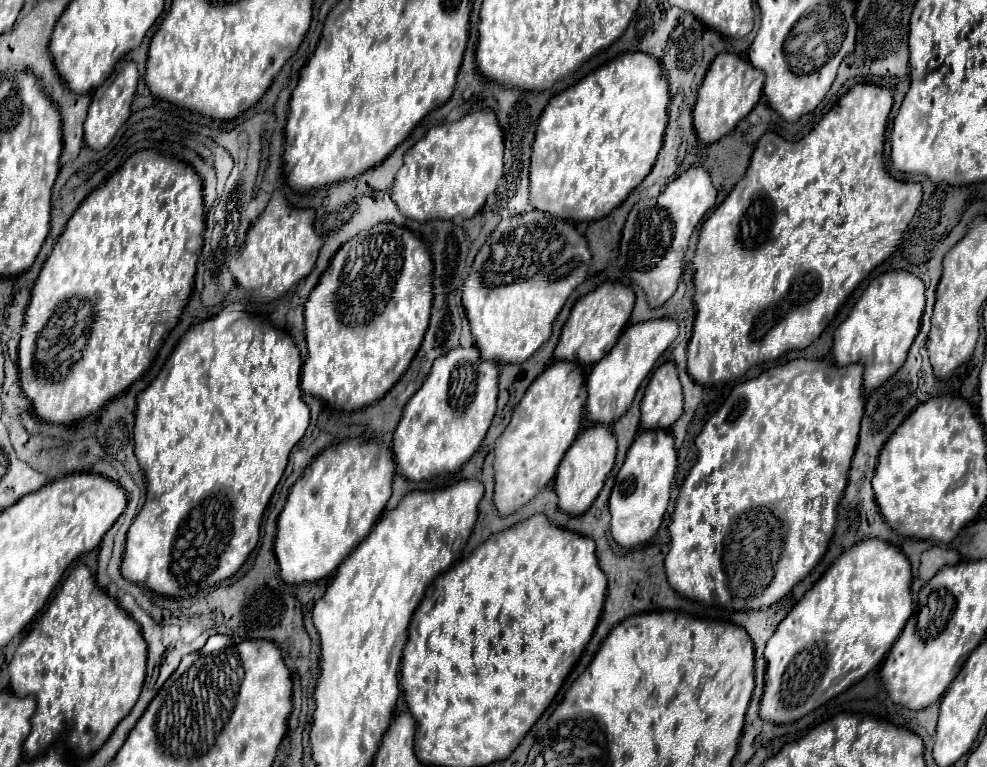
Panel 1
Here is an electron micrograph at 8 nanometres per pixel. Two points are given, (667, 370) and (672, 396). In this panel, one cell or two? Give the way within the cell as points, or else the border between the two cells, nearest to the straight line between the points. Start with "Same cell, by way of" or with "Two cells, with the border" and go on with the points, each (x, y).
Same cell, by way of (672, 382)

